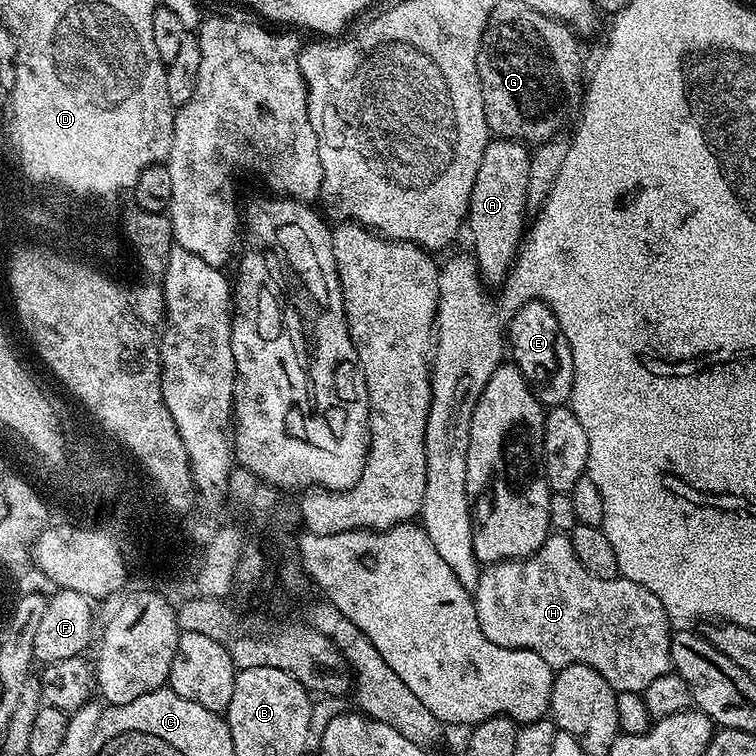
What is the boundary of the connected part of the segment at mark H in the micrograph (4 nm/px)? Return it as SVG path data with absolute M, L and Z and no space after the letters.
M550 534L533 556L487 565L477 579L474 599L482 634L486 634L490 642L503 648L530 650L553 670L571 664L590 666L590 670L598 670L598 674L602 674L602 678L606 678L620 694L643 693L654 678L662 678L662 674L673 671L670 646L674 628L662 602L658 602L646 586L638 586L638 582L594 578L594 574L578 562L571 535Z

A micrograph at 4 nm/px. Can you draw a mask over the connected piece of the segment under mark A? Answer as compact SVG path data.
M503 138L489 139L486 154L482 154L482 166L478 166L478 174L474 178L474 190L470 190L468 215L466 217L466 232L472 235L471 255L476 261L476 269L480 271L480 279L485 285L503 285L508 279L512 265L516 263L522 241L526 236L526 220L524 215L530 212L528 206L528 183L530 182L529 145L521 144L519 140L505 140Z

